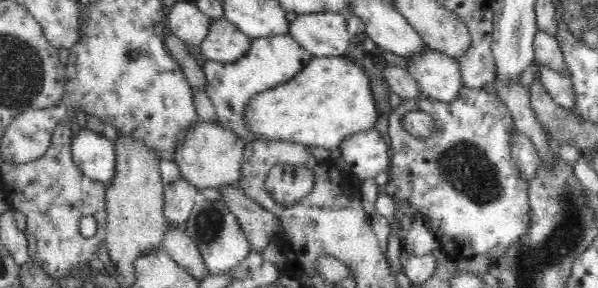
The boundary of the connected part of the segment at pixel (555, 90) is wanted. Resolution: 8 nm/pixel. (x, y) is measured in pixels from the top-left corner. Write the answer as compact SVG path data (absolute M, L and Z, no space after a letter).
M540 63L535 65L536 77L539 77L539 81L543 84L546 92L554 99L554 102L566 110L574 109L576 97L569 75L554 72L554 69L540 65Z

